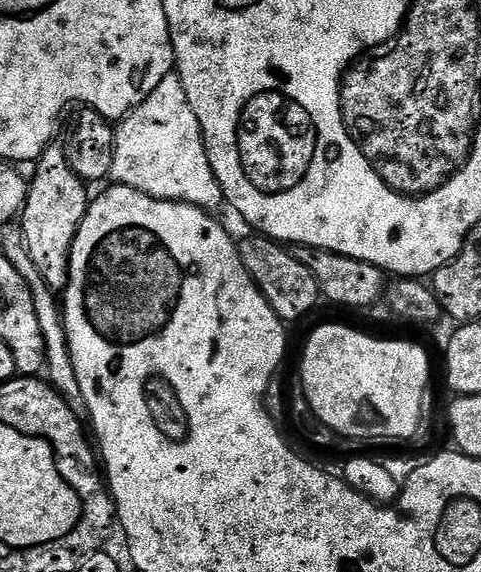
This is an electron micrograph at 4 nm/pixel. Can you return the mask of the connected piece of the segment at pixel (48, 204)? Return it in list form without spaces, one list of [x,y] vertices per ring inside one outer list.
[[[49,146],[36,160],[33,169],[33,179],[31,175],[28,180],[29,196],[19,216],[21,238],[31,253],[31,261],[35,261],[35,269],[43,273],[43,279],[52,291],[61,293],[69,283],[71,245],[89,208],[90,188],[84,179],[78,177],[75,169],[71,169],[64,146]]]

